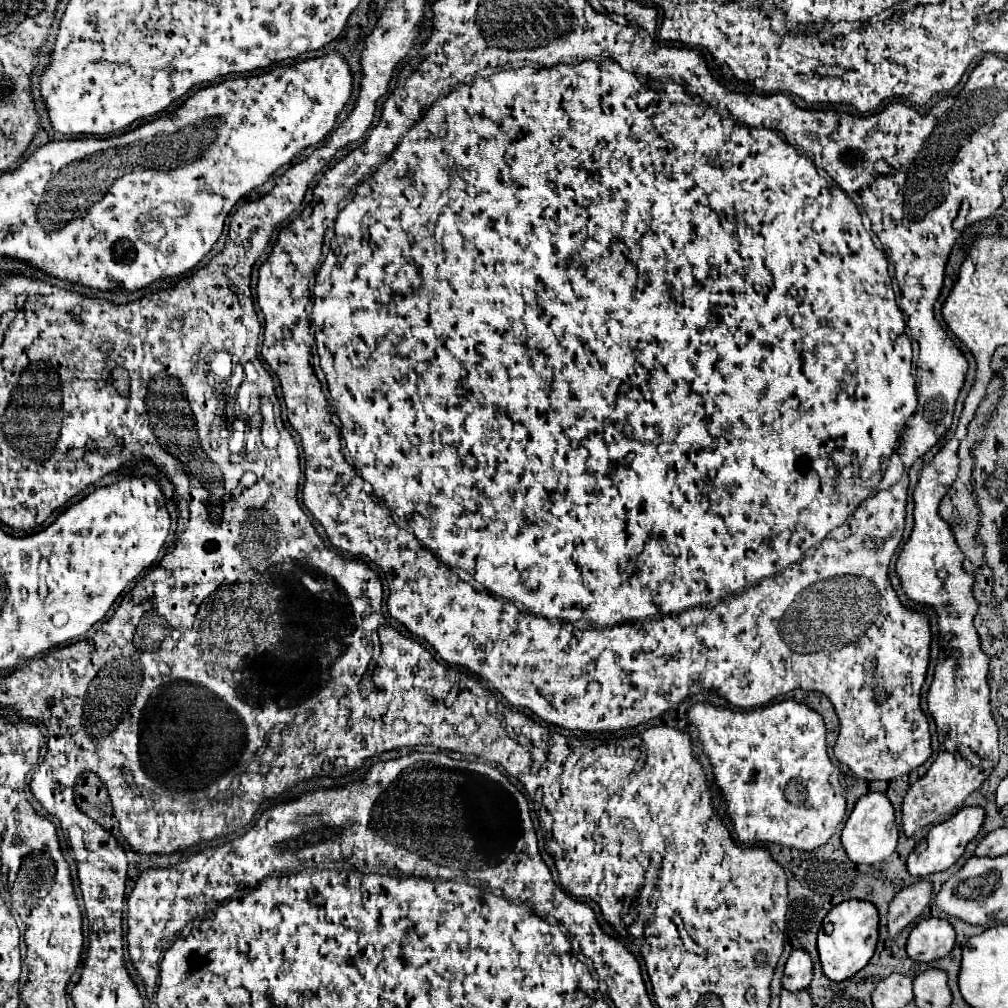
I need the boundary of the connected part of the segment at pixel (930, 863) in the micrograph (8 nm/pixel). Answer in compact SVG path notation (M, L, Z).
M962 807L954 817L950 817L948 821L944 823L938 823L934 825L928 835L914 847L914 851L910 853L906 865L908 865L908 871L916 877L926 877L930 873L936 873L936 871L944 871L948 867L952 867L966 851L966 845L980 833L982 825L984 825L984 819L986 819L986 811L982 807Z

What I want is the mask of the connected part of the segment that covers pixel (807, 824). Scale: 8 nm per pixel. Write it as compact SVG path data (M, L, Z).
M794 699L750 711L718 707L704 701L690 705L686 719L688 725L698 731L702 753L710 759L720 801L724 803L736 837L742 843L780 843L786 847L812 851L832 837L836 825L844 819L846 789L838 767L834 767L828 757L826 727L820 713Z

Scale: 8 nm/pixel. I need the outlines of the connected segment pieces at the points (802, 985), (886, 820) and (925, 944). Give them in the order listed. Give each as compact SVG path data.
M804 949L792 951L792 955L786 961L782 987L788 991L800 991L806 989L812 981L812 959L810 953Z
M868 793L860 797L842 829L842 845L854 863L880 863L888 859L898 843L898 827L894 807L884 793Z
M922 919L910 933L906 951L914 961L936 961L946 957L954 947L954 927L946 919Z

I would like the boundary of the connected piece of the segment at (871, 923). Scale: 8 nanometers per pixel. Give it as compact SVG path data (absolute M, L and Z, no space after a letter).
M844 901L828 911L818 931L818 953L822 971L832 981L844 981L858 973L874 955L878 945L878 909L870 901Z

